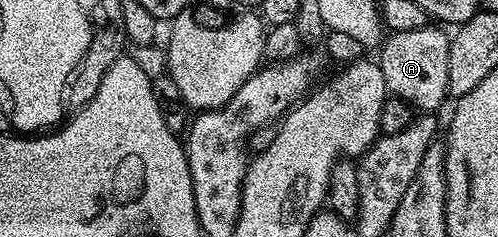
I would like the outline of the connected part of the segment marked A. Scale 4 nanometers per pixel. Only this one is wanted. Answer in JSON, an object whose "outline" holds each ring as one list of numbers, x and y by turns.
{"outline":[[429,25,389,34,378,51,382,77,386,77,389,92,395,98,405,99,409,107,420,113,439,112,438,109,443,105,444,99,449,98,446,61,450,35,449,32,439,31,444,29,435,26]]}

